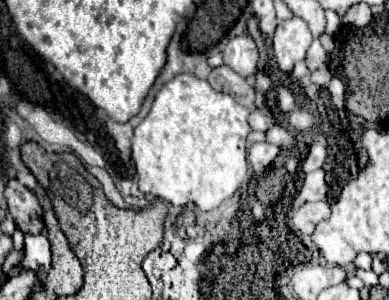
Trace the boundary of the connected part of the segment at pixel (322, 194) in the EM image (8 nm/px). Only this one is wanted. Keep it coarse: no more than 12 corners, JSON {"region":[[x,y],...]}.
{"region":[[324,170],[306,174],[302,200],[326,200]]}

